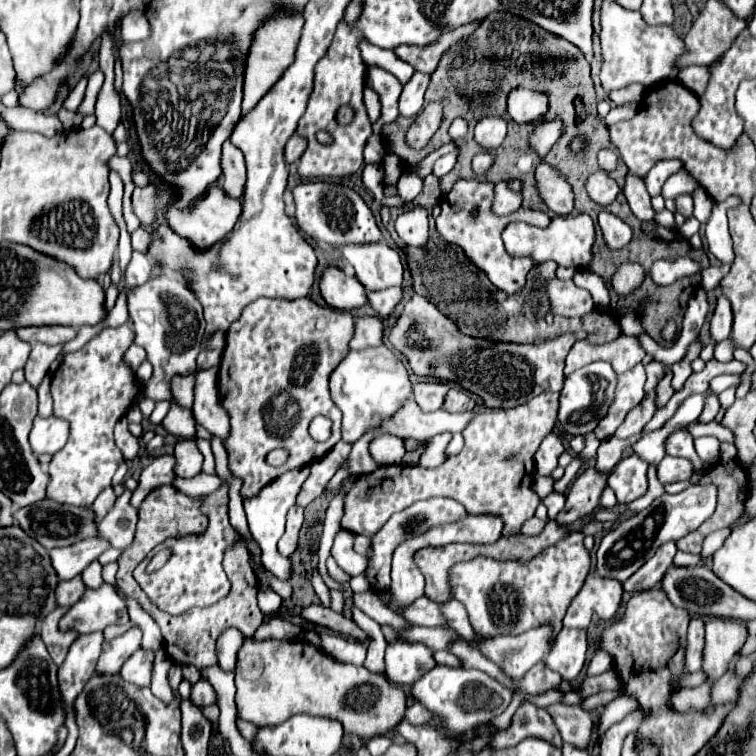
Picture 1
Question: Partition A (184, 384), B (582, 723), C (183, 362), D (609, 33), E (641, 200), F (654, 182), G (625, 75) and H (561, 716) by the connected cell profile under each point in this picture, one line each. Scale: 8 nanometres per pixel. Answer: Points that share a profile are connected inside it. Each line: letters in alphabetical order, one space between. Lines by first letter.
A
B H
C
D G
E
F

